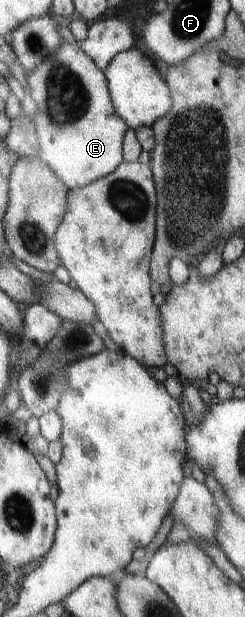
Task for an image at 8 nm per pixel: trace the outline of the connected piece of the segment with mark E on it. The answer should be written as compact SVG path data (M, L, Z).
M64 42L35 72L28 73L28 83L30 95L38 105L32 116L41 145L38 157L56 172L70 192L86 187L120 167L125 161L122 144L131 127L117 112L106 73L78 44Z

